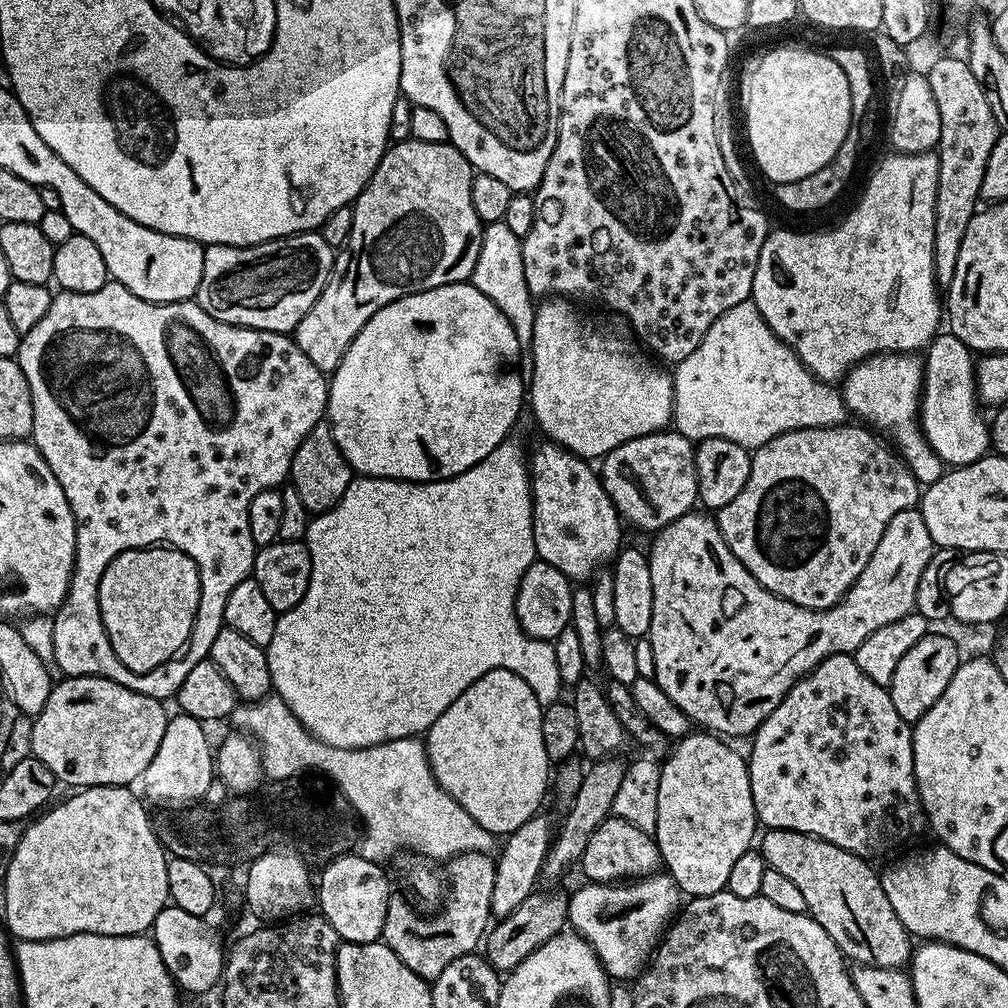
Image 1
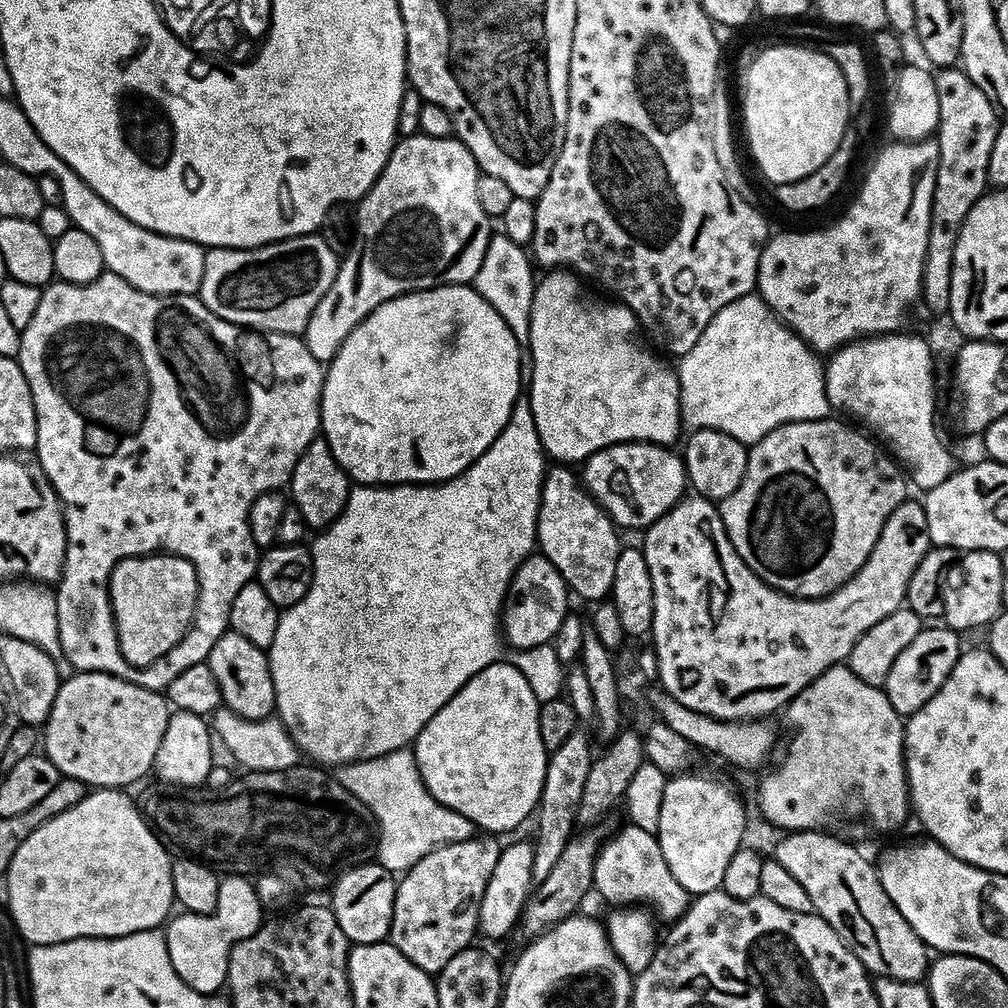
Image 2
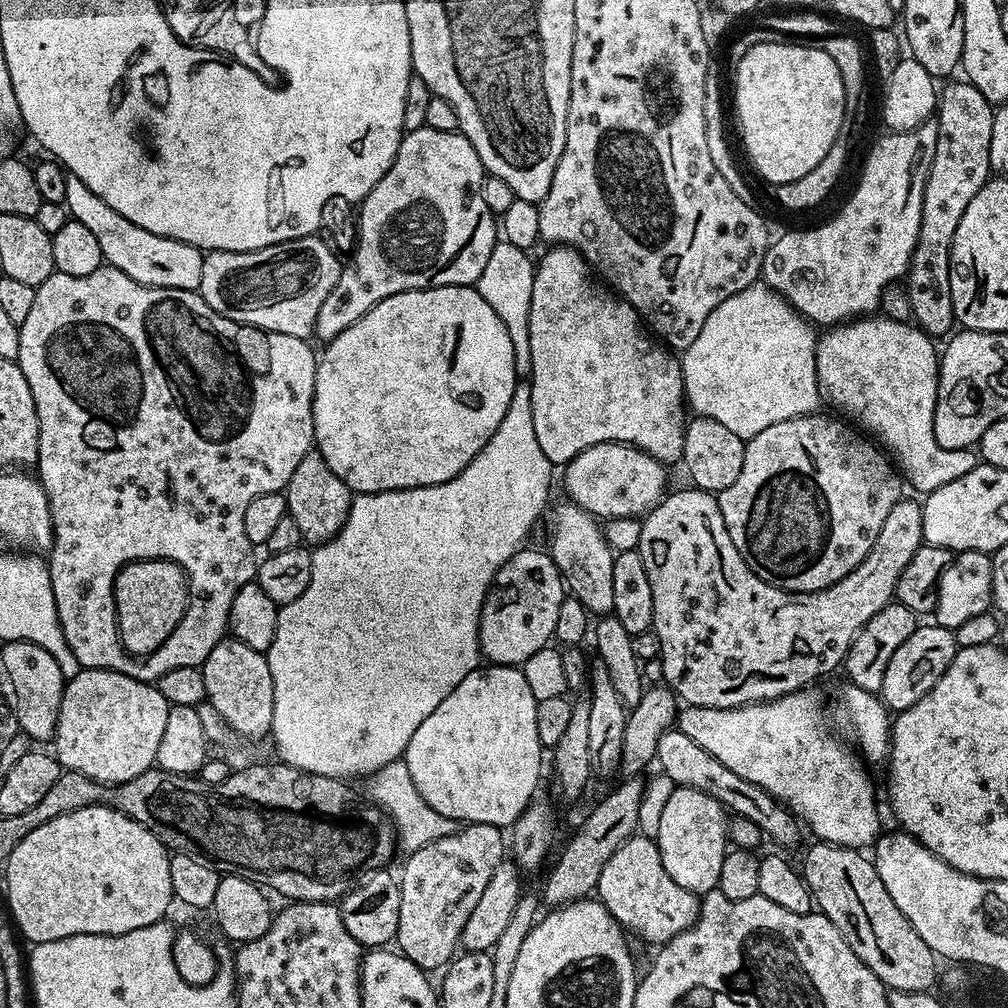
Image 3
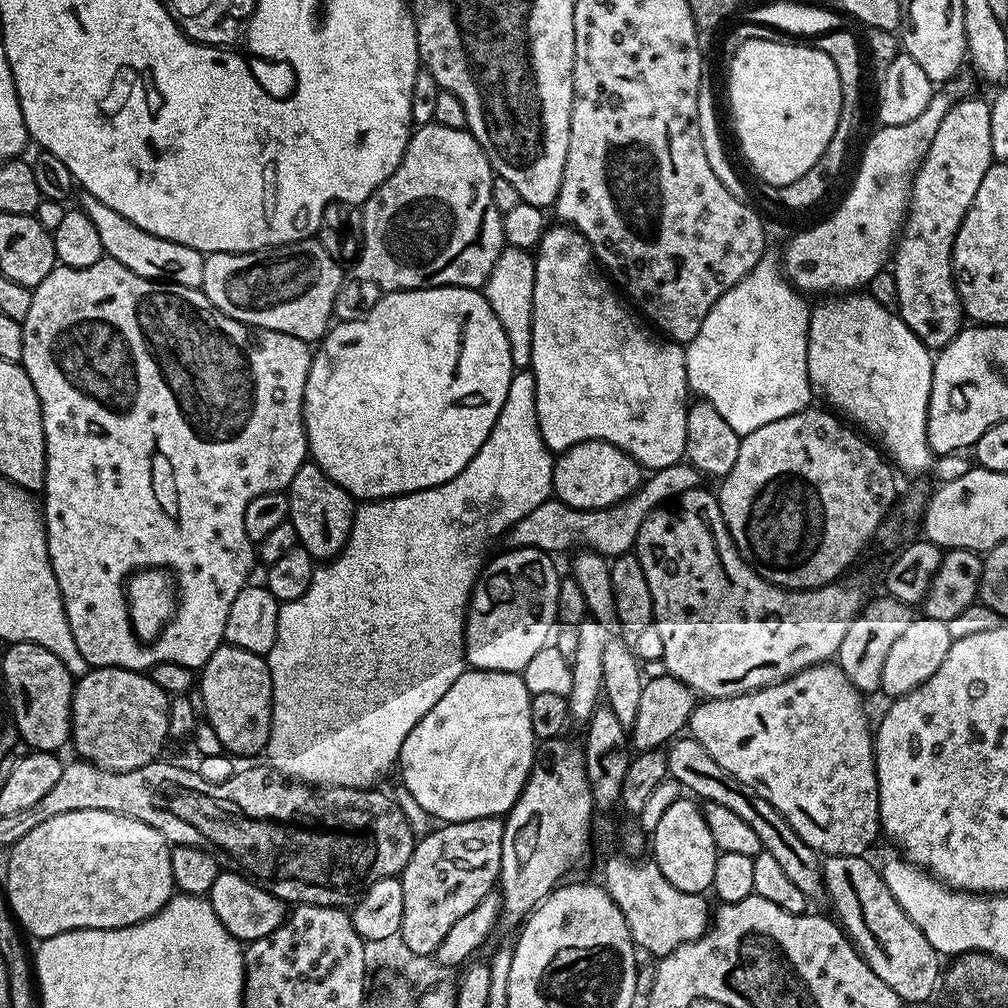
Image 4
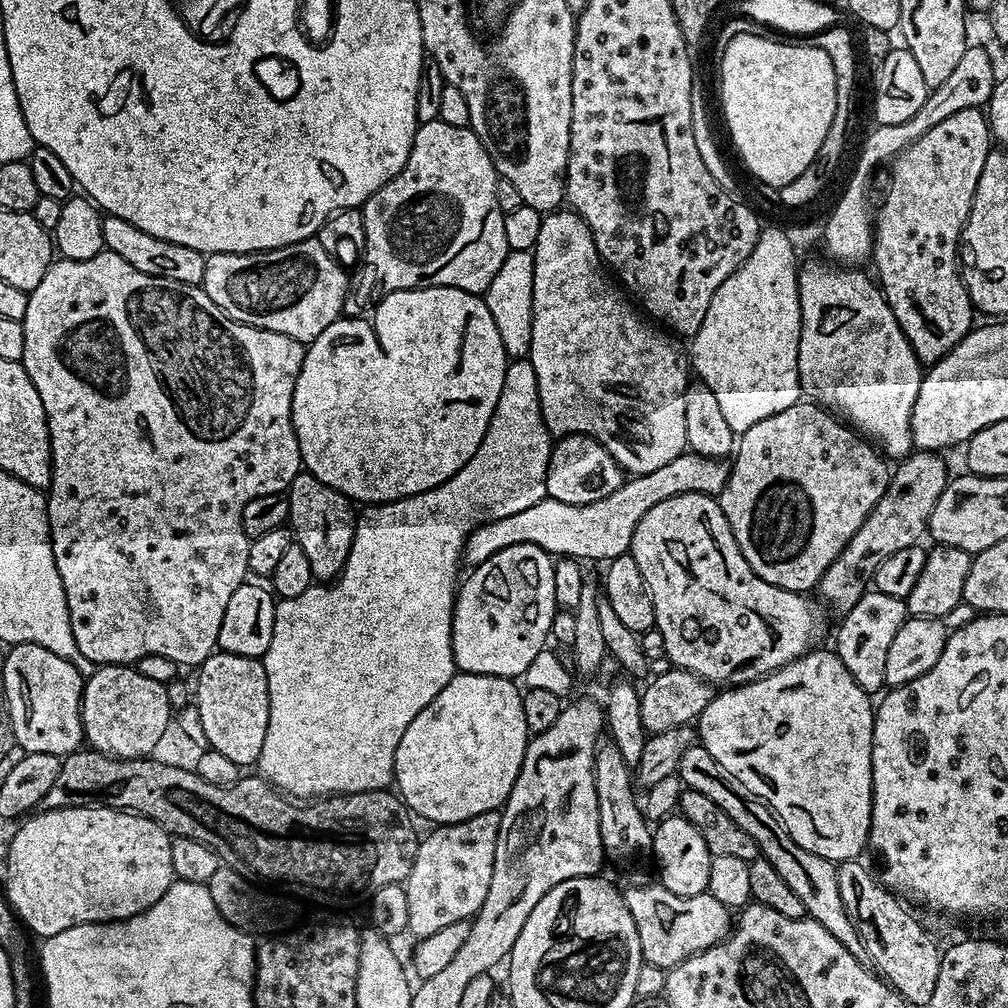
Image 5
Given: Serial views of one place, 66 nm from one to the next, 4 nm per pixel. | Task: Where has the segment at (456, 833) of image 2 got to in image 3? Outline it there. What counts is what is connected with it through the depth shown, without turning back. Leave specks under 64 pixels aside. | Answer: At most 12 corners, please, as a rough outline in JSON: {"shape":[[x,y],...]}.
{"shape":[[403,759],[367,777],[401,853],[446,838],[457,821],[418,794]]}

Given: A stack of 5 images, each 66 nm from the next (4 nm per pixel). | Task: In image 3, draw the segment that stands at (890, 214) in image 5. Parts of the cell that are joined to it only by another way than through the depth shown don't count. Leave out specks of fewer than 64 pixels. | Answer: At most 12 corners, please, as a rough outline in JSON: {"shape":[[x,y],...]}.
{"shape":[[973,84],[938,92],[938,150],[908,267],[933,338],[954,328],[950,246],[990,178],[994,106]]}

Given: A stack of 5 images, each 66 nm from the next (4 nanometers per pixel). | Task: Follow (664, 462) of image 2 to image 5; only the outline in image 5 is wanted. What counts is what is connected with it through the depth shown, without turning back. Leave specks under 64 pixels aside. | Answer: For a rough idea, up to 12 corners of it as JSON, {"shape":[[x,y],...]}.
{"shape":[[593,436],[553,443],[551,499],[598,502],[626,476]]}

